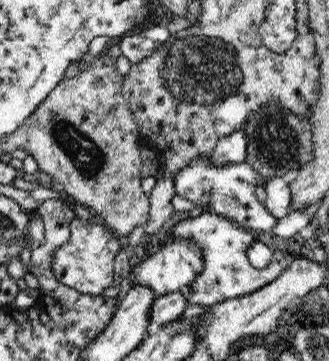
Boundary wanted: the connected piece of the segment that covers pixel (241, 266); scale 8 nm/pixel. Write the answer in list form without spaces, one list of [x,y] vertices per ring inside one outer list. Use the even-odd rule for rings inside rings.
[[[198,210],[171,228],[169,234],[165,236],[165,244],[169,241],[193,241],[201,249],[201,257],[203,257],[201,274],[191,284],[181,289],[188,306],[199,305],[205,309],[227,299],[253,294],[253,291],[267,286],[281,276],[289,266],[291,256],[285,256],[281,250],[277,250],[273,253],[271,264],[267,268],[263,270],[253,268],[246,253],[253,240],[255,239],[247,229],[208,210]]]

